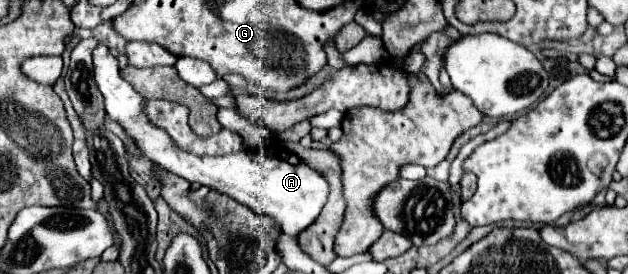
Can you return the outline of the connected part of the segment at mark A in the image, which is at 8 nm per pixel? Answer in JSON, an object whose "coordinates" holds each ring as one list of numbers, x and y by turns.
{"coordinates":[[100,44,92,52,94,60,94,80,98,84,98,90,104,96,106,112,124,128,132,138,136,138,146,154,154,164,160,168,190,180,192,184,210,186,222,194,228,194,230,198,238,200,240,204,250,206,254,212,276,220,280,224,282,232,290,236,298,236,304,228,308,228,320,210,326,204,328,198,328,180,320,176,314,168,308,168,300,158,296,156,264,156,258,152,238,152,238,154,224,154,224,156,196,156,190,152,184,152,176,148,168,134,148,122,142,114,142,96,134,92,134,88,122,80,118,60,110,54,110,50]]}

